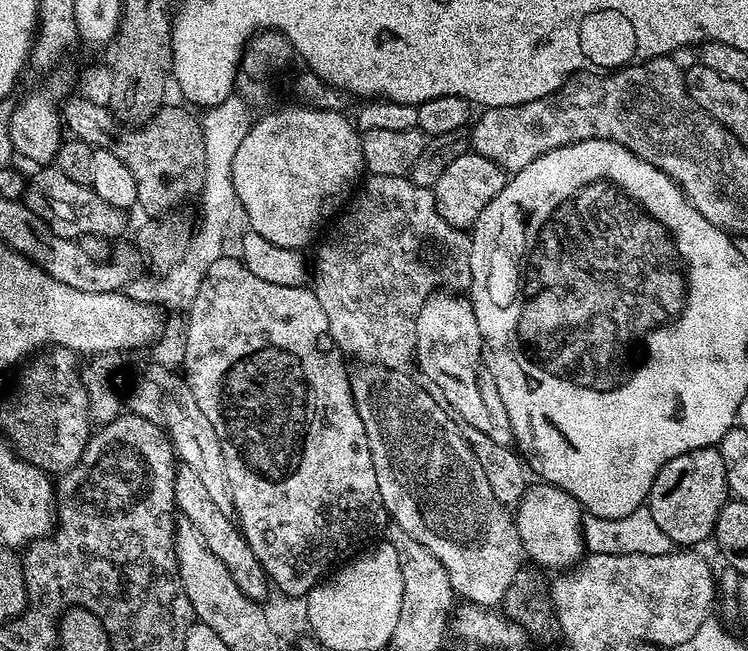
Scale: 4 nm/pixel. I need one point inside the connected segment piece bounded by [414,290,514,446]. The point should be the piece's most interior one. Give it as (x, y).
(449, 347)

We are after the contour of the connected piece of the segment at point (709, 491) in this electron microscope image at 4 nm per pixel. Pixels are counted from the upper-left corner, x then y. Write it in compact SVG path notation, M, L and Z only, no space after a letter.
M719 447L695 448L686 454L678 454L678 458L670 458L670 462L658 470L648 491L646 506L673 545L700 546L696 544L715 533L718 514L729 496L726 466Z

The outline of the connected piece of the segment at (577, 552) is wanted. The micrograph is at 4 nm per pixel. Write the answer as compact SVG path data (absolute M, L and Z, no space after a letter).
M529 483L525 487L520 503L514 508L516 529L524 547L524 555L529 561L532 559L534 563L541 564L536 565L541 569L575 569L586 552L580 503L561 488L555 488L553 484L535 483Z

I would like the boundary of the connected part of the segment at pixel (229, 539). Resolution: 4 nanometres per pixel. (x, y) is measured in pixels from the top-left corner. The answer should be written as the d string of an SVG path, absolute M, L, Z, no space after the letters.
M180 464L177 467L174 478L174 498L179 515L188 520L190 526L198 530L198 534L202 534L202 542L206 542L214 558L218 558L226 566L226 570L230 570L230 575L234 578L238 590L242 590L246 598L264 602L268 596L270 581L262 562L258 562L254 550L250 550L237 521L231 516L222 514L222 510L218 510L217 504L210 499L210 493L204 489L203 483L194 474L194 470L190 470L190 466Z

